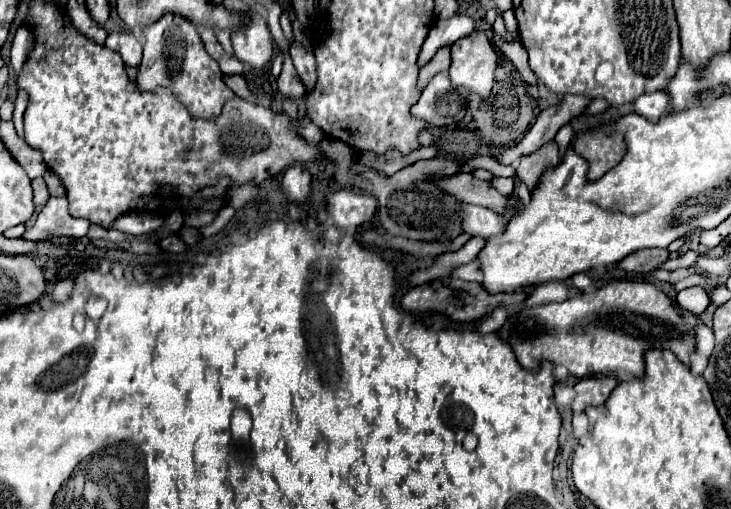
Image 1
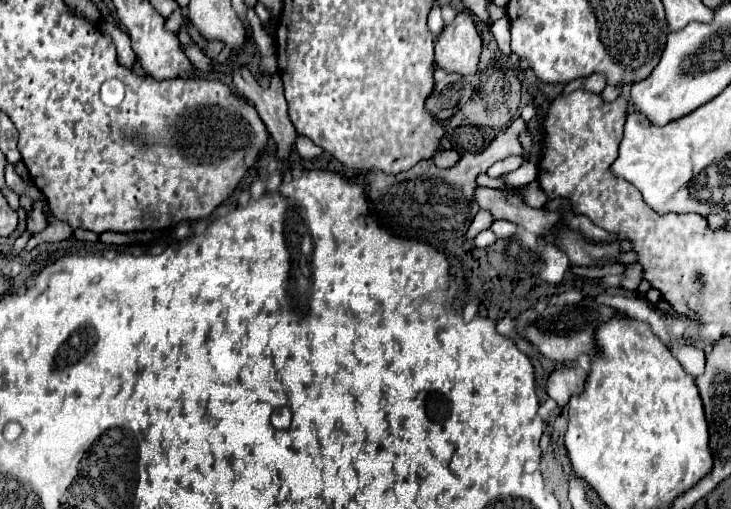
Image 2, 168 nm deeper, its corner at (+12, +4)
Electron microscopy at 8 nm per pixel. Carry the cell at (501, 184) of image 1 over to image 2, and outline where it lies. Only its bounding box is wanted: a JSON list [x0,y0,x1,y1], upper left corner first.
[502,160,538,186]

